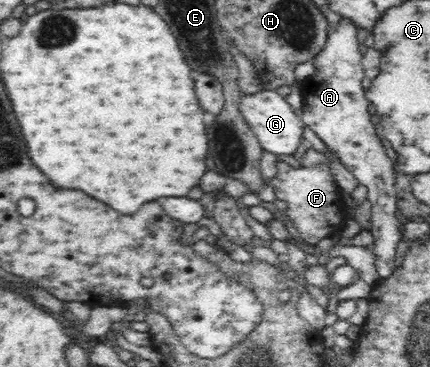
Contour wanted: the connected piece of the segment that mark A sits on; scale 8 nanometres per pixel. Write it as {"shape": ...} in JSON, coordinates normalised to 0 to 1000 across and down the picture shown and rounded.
{"shape":[[[795,46],[779,76],[767,84],[765,95],[760,98],[756,128],[749,131],[740,153],[726,163],[733,180],[730,204],[723,213],[702,215],[695,221],[695,240],[702,253],[702,264],[707,267],[707,281],[712,281],[707,283],[709,294],[702,305],[700,322],[702,335],[707,335],[709,343],[719,343],[719,349],[723,349],[723,354],[728,354],[740,373],[744,373],[744,379],[749,379],[749,387],[758,392],[767,414],[781,417],[781,428],[788,431],[793,447],[798,447],[833,488],[835,501],[842,501],[842,507],[851,507],[851,512],[856,512],[853,542],[865,553],[865,619],[858,624],[867,643],[865,684],[870,684],[870,695],[874,695],[874,736],[879,738],[884,757],[891,760],[902,757],[921,736],[921,728],[916,725],[916,698],[921,698],[921,670],[926,670],[926,659],[930,659],[930,649],[935,649],[937,635],[930,632],[928,599],[919,589],[923,578],[923,518],[919,510],[921,466],[916,466],[916,458],[921,452],[916,452],[916,439],[902,431],[898,403],[891,398],[886,381],[874,365],[870,351],[872,341],[863,332],[865,316],[856,302],[856,292],[863,281],[851,270],[847,234],[842,234],[842,218],[849,213],[849,191],[844,183],[844,150],[837,144],[837,114],[830,106],[830,82],[830,71],[826,71],[814,52]]]}

